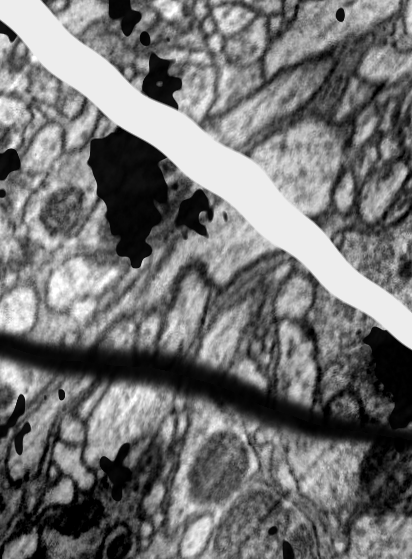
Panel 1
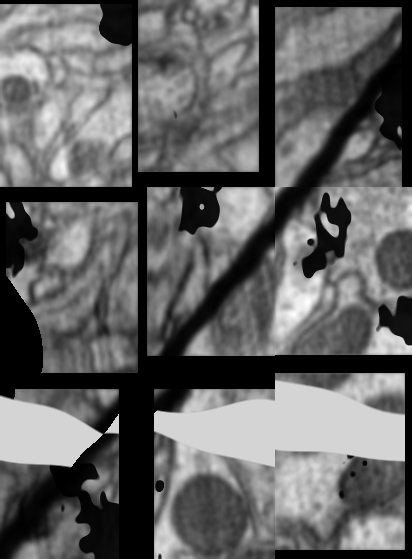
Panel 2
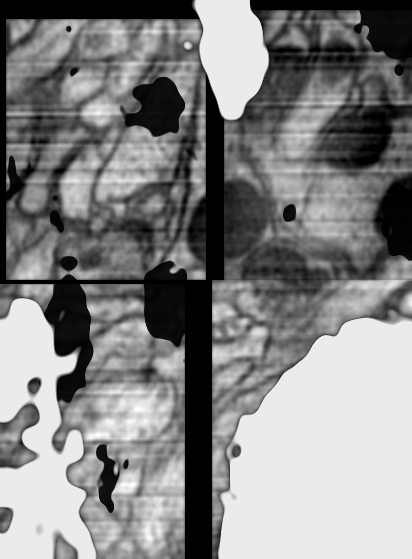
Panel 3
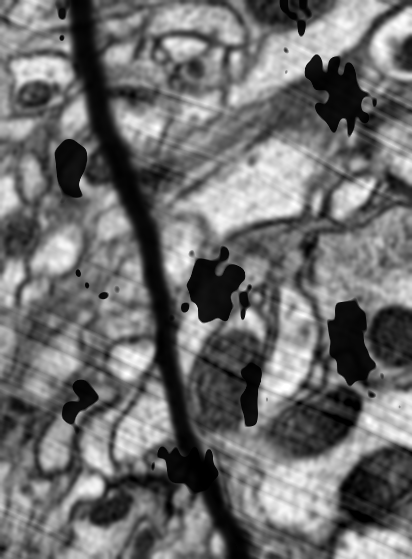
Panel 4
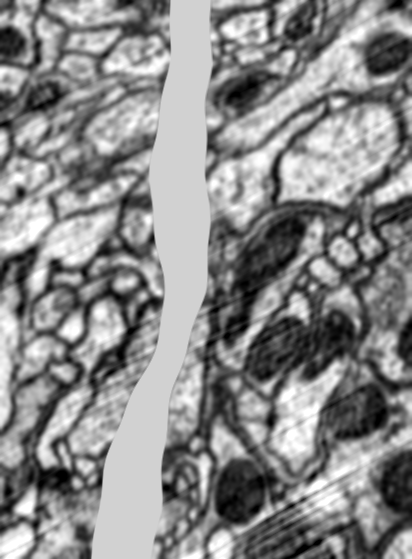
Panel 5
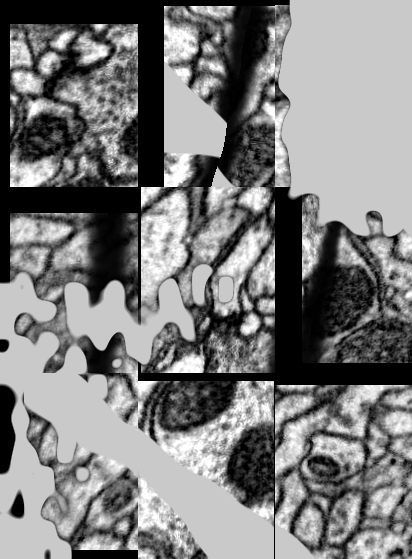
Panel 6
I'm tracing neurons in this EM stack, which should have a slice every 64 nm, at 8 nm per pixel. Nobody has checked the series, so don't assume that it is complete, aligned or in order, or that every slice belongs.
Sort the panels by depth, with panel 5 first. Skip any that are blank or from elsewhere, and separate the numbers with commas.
5, 6, 3, 2, 4, 1

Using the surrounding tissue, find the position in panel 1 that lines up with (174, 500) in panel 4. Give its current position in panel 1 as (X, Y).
(144, 506)

